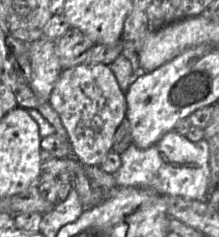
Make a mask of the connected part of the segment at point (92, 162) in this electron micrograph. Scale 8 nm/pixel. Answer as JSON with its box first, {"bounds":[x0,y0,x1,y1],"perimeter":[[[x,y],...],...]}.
{"bounds":[49,64,126,166],"perimeter":[[[79,64],[61,72],[49,98],[69,135],[72,153],[84,166],[99,166],[112,150],[115,132],[126,118],[125,93],[108,65]]]}

